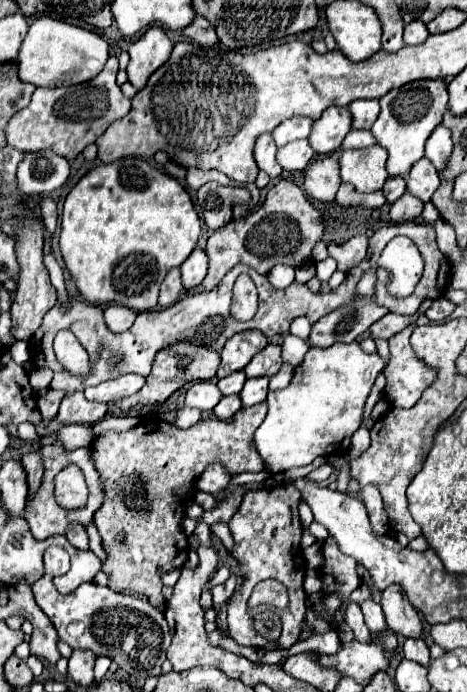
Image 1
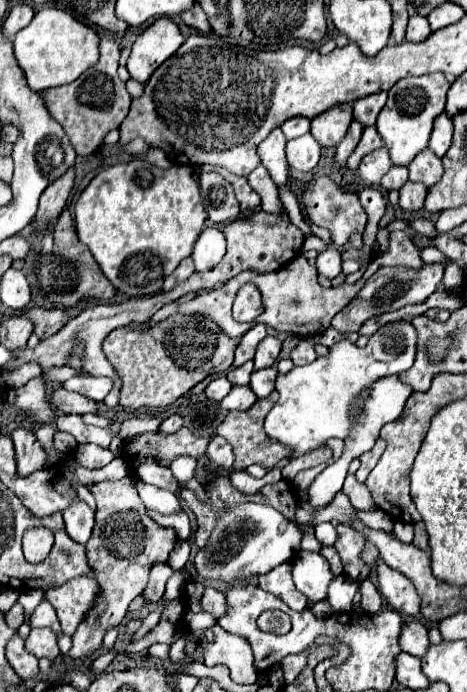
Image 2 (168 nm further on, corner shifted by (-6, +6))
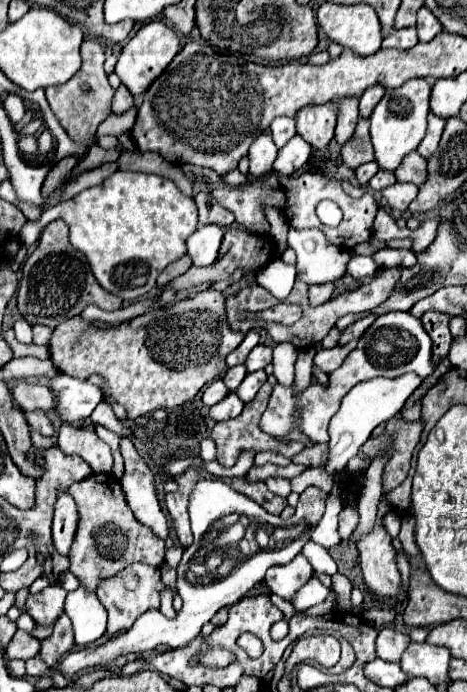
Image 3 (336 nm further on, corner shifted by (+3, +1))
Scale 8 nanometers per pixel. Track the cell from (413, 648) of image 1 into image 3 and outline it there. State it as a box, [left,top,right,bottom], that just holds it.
[377,627,411,663]

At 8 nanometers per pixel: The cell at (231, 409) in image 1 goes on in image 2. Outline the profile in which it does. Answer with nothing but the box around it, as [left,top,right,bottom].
[222,386,256,410]

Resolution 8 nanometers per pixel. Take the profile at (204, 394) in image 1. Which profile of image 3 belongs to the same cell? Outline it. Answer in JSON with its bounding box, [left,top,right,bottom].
[203,379,229,407]

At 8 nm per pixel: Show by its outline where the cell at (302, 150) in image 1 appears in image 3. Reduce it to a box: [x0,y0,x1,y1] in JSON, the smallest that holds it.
[273,135,311,175]

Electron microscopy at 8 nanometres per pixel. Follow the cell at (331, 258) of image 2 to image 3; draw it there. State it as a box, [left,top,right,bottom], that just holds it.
[287,227,351,285]

